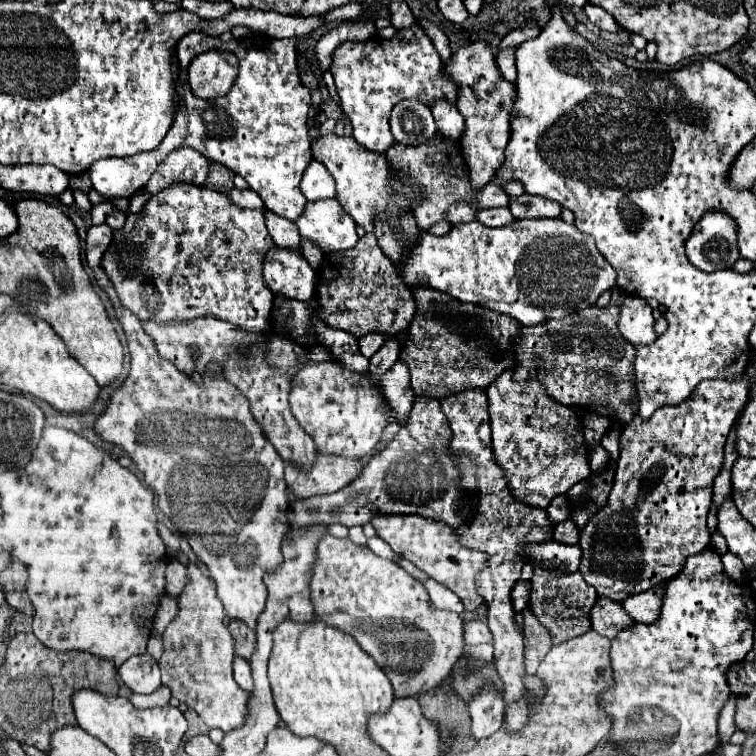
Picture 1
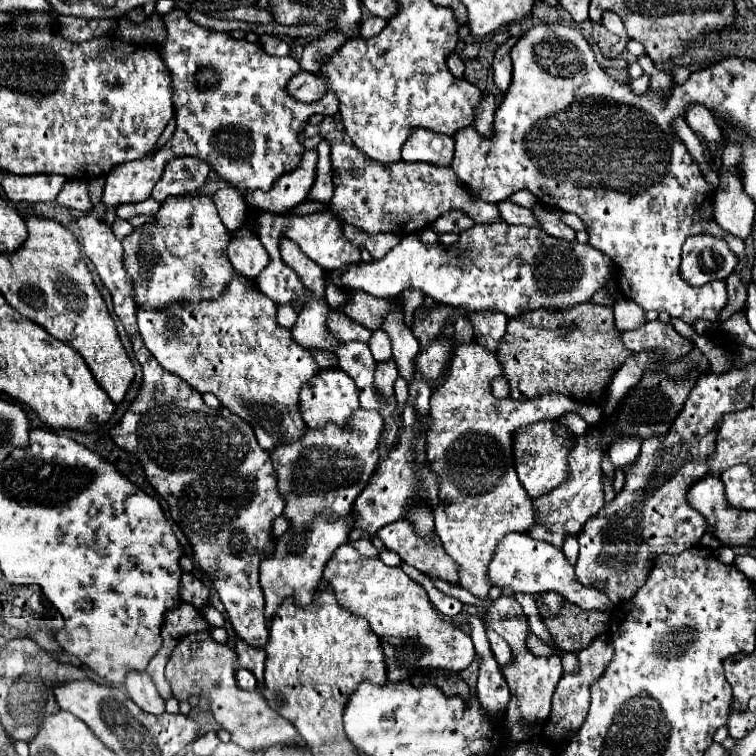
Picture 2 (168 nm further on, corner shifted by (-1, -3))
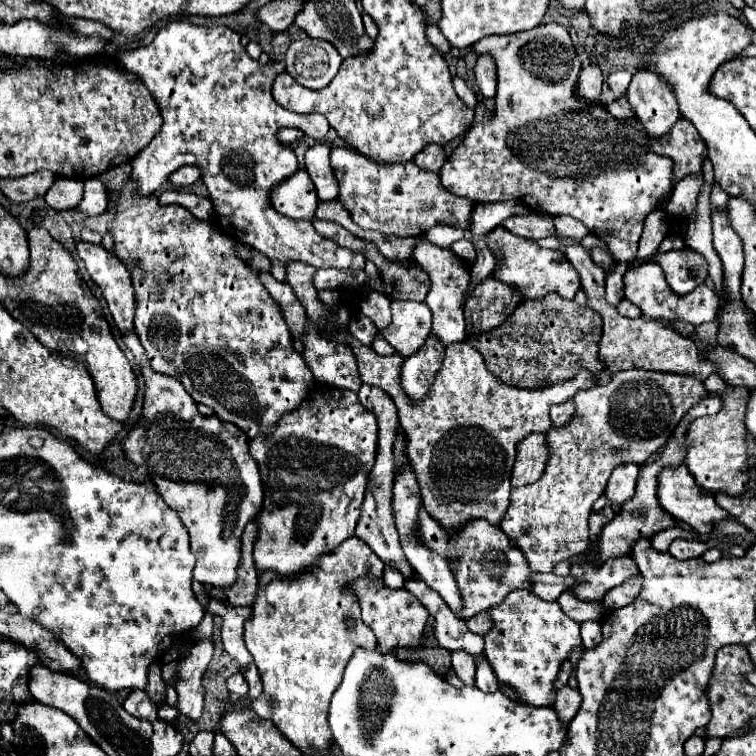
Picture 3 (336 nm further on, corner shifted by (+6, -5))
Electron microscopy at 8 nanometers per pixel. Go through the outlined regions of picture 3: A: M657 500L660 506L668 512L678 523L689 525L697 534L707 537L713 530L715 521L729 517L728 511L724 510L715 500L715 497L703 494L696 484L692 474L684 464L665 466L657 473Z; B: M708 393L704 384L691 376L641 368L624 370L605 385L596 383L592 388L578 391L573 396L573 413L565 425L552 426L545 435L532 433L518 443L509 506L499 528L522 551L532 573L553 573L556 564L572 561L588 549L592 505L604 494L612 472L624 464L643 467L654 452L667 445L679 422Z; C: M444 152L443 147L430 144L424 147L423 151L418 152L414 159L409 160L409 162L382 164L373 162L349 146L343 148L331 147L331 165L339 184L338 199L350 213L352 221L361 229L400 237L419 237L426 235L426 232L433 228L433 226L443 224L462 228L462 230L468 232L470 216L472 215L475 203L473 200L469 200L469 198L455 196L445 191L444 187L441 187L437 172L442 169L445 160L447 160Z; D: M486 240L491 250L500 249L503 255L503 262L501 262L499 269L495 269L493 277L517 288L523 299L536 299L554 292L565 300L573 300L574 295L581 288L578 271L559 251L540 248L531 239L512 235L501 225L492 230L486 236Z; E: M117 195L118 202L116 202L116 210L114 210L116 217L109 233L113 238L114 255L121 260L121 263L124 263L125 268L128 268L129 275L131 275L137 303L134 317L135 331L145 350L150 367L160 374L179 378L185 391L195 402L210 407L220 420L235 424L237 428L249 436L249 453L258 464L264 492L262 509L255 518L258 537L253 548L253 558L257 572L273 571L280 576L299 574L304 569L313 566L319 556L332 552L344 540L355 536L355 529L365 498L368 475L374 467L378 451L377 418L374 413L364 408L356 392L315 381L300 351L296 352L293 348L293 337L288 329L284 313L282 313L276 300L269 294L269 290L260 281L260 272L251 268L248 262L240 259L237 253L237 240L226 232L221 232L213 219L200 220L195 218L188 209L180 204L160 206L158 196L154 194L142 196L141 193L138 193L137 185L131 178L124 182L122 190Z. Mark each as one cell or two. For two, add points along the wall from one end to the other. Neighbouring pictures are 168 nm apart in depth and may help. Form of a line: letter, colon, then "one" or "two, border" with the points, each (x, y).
A: one
B: two, border (545, 435), (544, 444), (548, 455), (544, 461), (542, 474), (534, 483), (512, 487)
C: two, border (413, 160), (423, 169), (436, 173)
D: one
E: two, border (315, 381), (295, 408), (285, 412), (266, 431), (260, 431), (249, 439)

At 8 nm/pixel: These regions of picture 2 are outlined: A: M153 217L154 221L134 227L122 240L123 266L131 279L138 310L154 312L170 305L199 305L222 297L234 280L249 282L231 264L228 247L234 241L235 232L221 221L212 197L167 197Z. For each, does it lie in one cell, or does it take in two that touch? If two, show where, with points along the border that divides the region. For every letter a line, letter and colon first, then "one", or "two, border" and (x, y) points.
A: one

